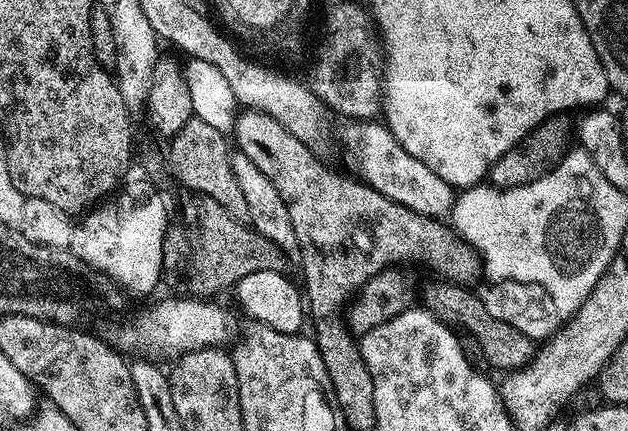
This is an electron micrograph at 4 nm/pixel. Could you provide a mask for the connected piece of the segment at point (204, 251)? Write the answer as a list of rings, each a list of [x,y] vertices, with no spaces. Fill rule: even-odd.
[[[194,194],[190,203],[181,207],[181,216],[174,218],[165,228],[165,240],[163,241],[163,272],[164,282],[174,287],[176,294],[181,297],[192,297],[206,301],[217,297],[220,291],[236,288],[237,283],[251,273],[260,271],[281,271],[281,259],[283,253],[267,237],[253,230],[248,222],[231,217],[219,201],[215,201],[206,195]]]

